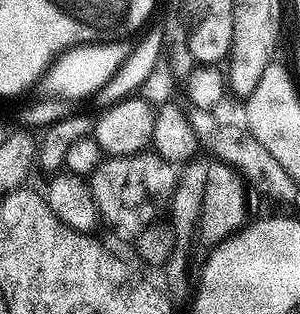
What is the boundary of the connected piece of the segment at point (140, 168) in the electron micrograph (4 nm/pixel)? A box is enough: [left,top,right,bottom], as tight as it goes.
[88,150,180,242]

